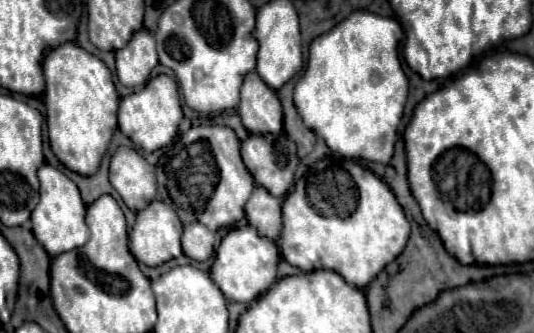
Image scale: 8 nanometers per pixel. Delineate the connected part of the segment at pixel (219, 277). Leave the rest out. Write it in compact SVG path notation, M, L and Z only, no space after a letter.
M250 225L236 227L230 229L228 235L222 239L210 269L210 277L228 301L250 303L258 295L266 293L266 289L276 281L278 261L280 261L280 253L276 243L272 243L266 237L260 237Z

